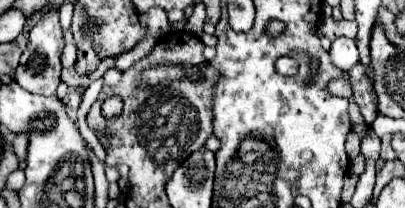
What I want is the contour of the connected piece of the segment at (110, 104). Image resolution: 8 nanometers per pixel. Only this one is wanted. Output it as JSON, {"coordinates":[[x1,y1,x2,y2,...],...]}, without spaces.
{"coordinates":[[110,96,110,98,106,98,106,100,102,102,102,116,108,118,108,120,114,120,114,118,120,116,122,106,124,106,124,104,122,104,120,96]]}

